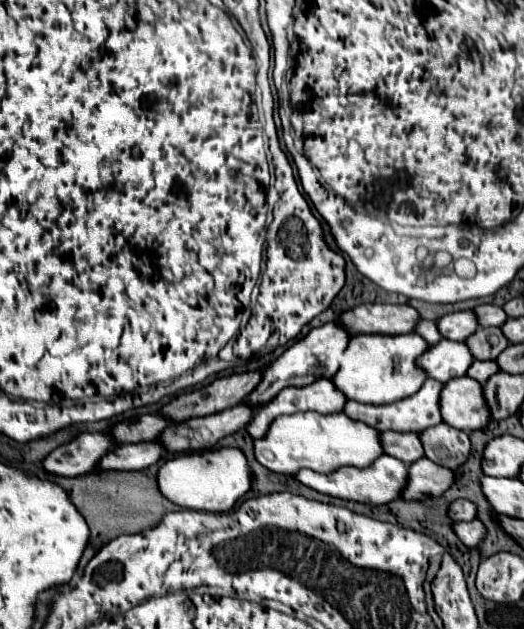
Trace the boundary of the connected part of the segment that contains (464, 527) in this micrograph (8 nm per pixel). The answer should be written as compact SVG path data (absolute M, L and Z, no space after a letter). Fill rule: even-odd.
M479 519L469 521L469 523L455 523L453 529L467 547L479 547L487 537L487 529Z

